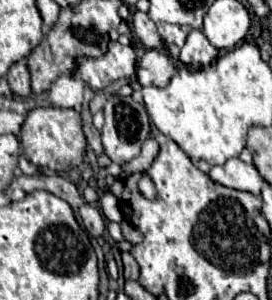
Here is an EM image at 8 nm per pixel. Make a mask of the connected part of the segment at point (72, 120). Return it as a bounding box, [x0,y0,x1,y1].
[21,107,85,171]

